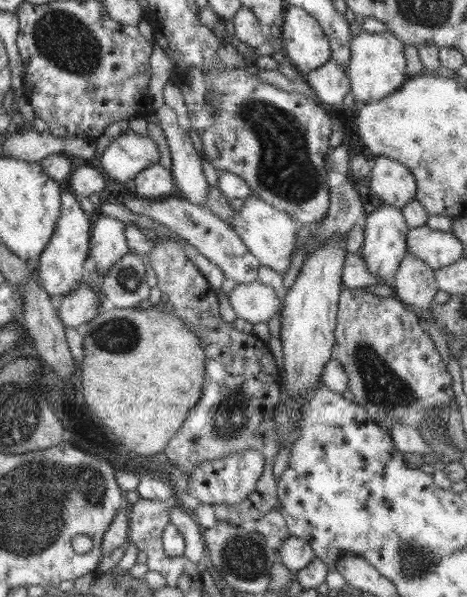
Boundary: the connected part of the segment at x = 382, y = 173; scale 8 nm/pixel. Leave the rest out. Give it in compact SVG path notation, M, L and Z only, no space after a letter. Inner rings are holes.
M390 157L373 160L371 194L381 203L402 209L416 196L416 180L409 168Z

